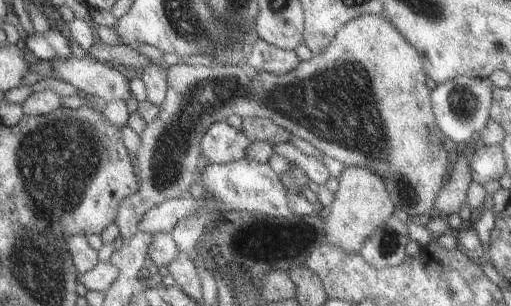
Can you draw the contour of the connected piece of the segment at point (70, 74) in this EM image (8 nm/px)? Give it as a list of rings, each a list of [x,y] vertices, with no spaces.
[[[85,54],[81,59],[71,56],[51,61],[50,64],[54,79],[71,84],[89,98],[99,97],[105,103],[128,101],[128,76],[108,67],[105,62],[99,62]]]

